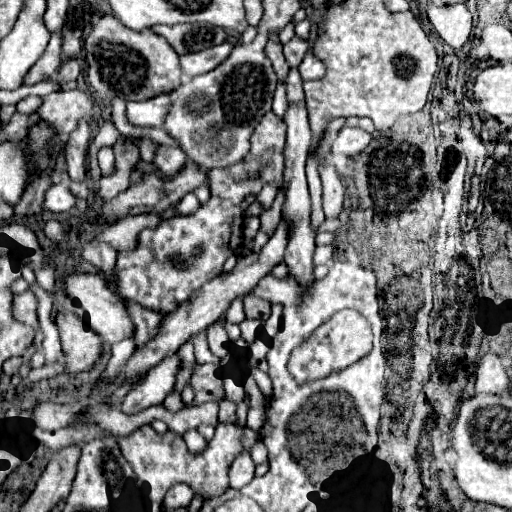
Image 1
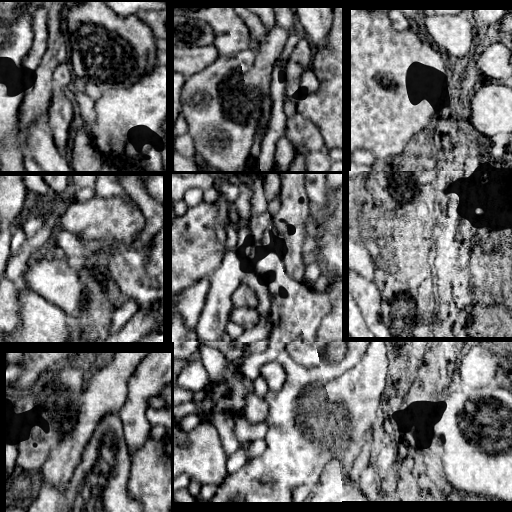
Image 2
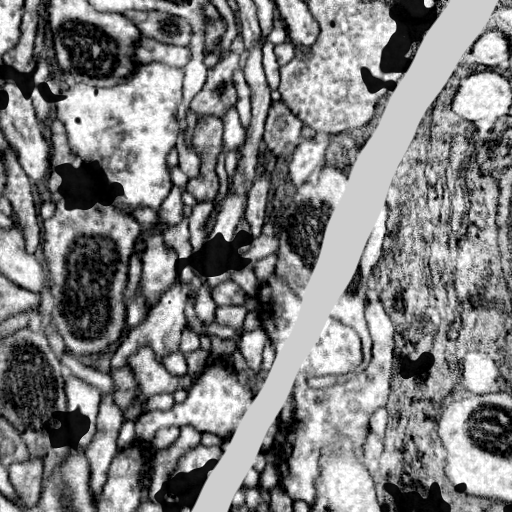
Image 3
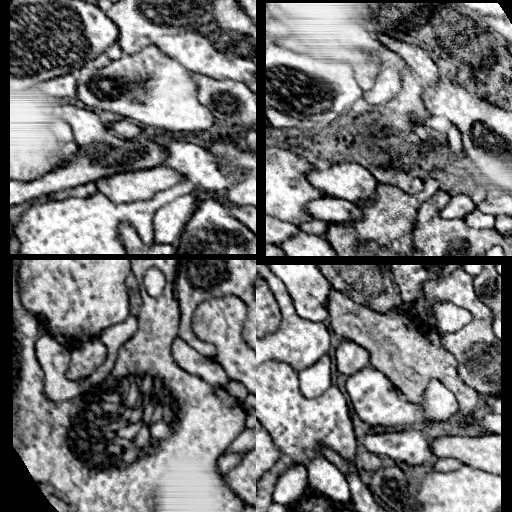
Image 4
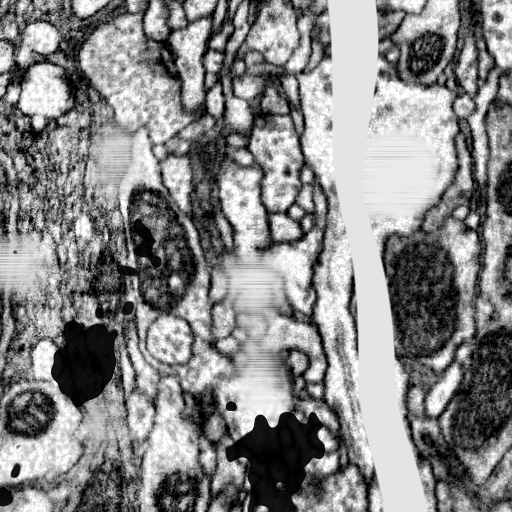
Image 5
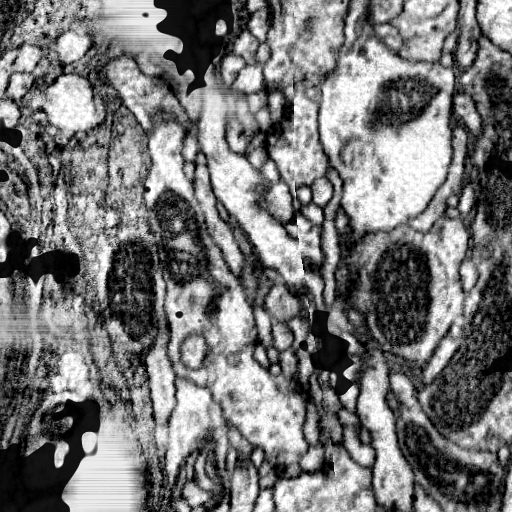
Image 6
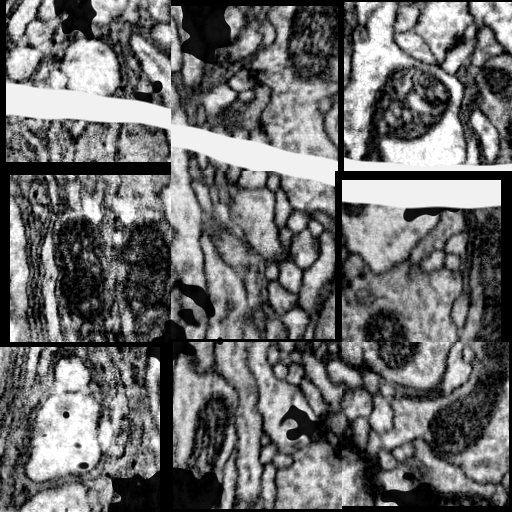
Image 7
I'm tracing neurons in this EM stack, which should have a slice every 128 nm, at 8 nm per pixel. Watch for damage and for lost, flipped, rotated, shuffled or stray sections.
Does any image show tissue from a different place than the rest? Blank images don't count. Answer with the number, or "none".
4

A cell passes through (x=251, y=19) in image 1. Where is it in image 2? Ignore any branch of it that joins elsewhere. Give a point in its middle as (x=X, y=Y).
(x=252, y=23)

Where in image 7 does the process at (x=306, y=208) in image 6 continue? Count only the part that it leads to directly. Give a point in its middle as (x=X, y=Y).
(x=305, y=251)

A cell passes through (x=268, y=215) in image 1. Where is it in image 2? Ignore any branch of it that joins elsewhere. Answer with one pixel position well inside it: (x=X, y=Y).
(x=257, y=223)

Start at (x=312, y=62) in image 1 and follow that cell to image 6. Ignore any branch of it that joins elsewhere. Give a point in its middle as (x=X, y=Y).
(x=232, y=65)

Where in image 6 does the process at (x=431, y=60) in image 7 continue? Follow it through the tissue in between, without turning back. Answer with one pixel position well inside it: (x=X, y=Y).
(x=394, y=41)

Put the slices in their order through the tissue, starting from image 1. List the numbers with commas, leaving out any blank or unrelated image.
1, 2, 3, 5, 6, 7

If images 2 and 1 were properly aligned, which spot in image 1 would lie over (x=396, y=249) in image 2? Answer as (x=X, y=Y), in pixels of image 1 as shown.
(x=387, y=243)

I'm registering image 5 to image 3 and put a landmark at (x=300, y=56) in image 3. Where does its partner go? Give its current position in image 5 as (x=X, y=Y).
(x=188, y=65)

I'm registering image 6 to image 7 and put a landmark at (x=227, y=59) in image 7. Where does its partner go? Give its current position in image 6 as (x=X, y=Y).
(x=231, y=73)

